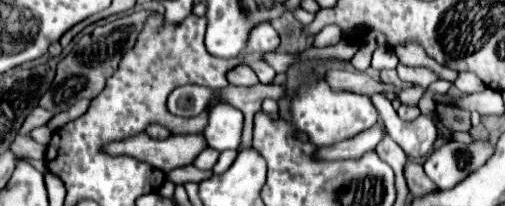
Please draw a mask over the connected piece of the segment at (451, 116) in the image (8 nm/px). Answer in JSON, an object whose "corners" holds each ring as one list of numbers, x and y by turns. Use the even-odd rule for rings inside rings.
{"corners":[[436,105,440,123,450,129,450,131,470,131,470,113,456,109,456,107,446,107,446,105]]}

